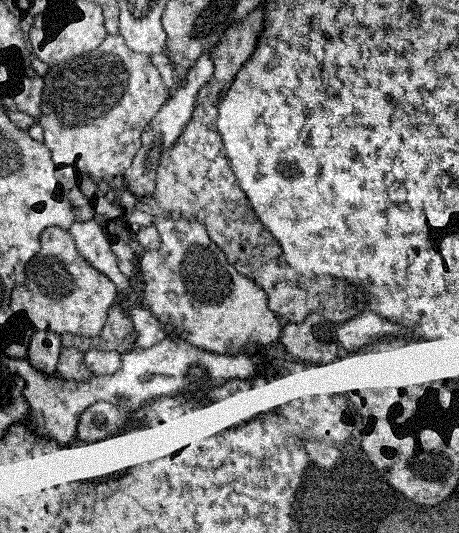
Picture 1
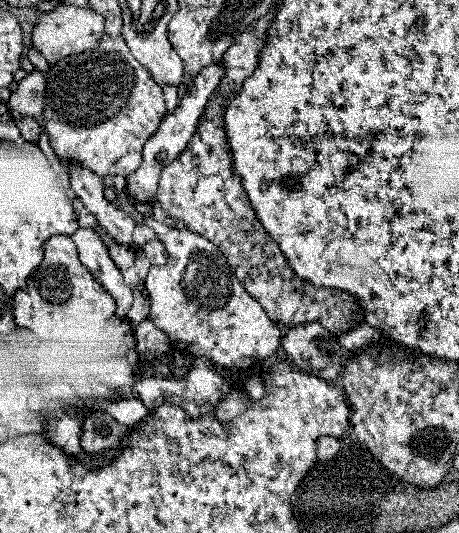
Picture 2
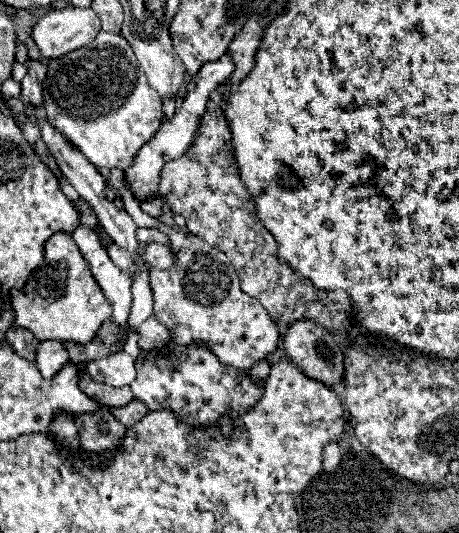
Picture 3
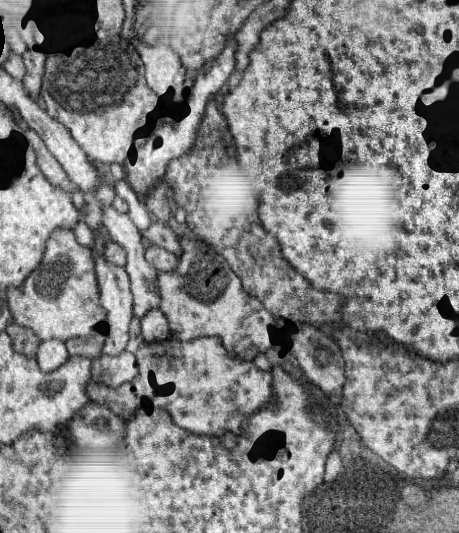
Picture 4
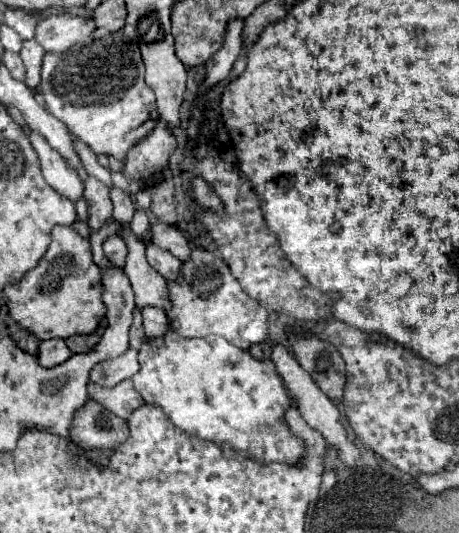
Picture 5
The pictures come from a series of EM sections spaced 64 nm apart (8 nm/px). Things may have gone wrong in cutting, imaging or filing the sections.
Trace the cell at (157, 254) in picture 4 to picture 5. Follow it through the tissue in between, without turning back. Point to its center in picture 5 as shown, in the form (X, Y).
(170, 268)

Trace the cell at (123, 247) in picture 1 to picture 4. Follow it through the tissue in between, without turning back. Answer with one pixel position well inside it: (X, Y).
(114, 253)

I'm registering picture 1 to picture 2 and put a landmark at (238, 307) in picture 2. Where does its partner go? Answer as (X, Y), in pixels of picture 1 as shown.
(235, 298)

